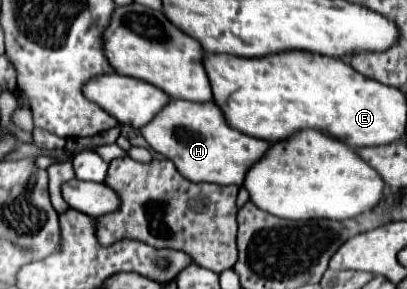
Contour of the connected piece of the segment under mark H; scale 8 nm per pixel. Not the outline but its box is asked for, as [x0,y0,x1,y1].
[144,101,270,185]

